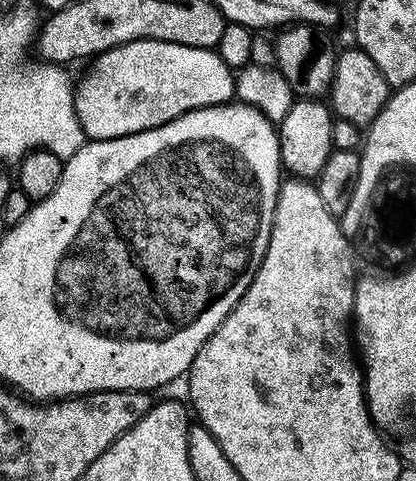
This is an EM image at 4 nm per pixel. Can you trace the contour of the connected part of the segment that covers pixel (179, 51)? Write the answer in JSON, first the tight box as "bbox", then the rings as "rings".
{"bbox":[74,39,236,140],"rings":[[[134,39],[131,43],[122,43],[113,49],[103,51],[101,54],[94,56],[90,60],[91,68],[87,71],[87,76],[83,80],[74,84],[75,88],[75,112],[81,121],[81,129],[84,136],[88,140],[96,139],[116,139],[117,137],[125,137],[133,133],[141,133],[148,131],[154,127],[165,125],[169,121],[173,121],[177,117],[181,117],[185,113],[195,111],[198,107],[216,107],[222,103],[232,102],[236,98],[235,94],[235,78],[232,68],[225,65],[225,61],[221,61],[218,50],[208,49],[205,47],[190,47],[189,45],[177,45],[176,43],[166,43],[165,41],[157,41],[156,39]]]}

